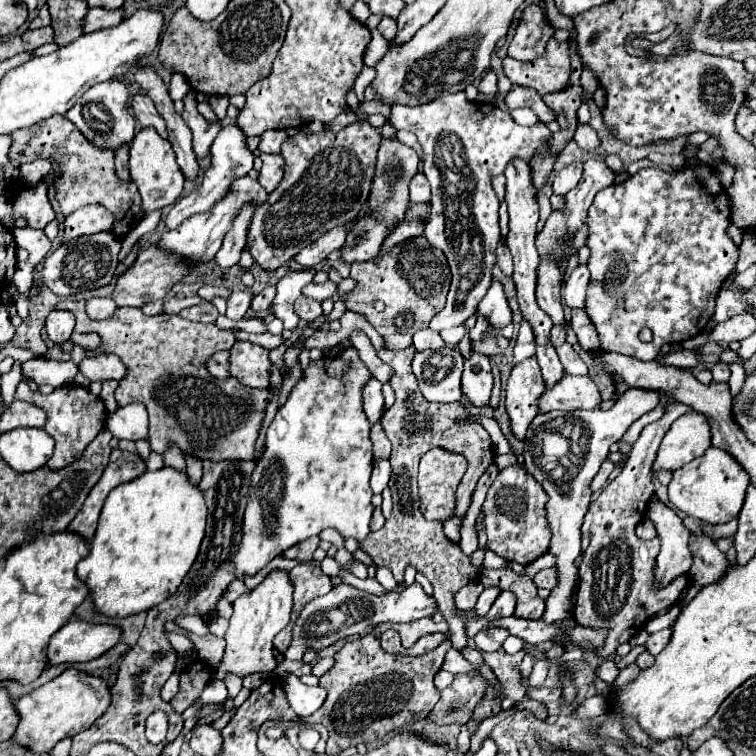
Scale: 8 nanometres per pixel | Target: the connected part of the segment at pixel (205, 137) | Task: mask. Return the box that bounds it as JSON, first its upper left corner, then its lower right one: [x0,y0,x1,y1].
[183,96,221,158]

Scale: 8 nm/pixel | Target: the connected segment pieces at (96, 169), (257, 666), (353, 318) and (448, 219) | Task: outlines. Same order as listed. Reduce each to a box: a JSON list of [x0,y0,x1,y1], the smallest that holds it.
[[9,116,139,224],[215,568,293,680],[283,310,495,650],[389,92,551,332]]

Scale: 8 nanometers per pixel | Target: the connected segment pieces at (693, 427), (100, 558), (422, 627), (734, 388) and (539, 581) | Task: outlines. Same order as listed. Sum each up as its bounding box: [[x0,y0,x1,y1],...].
[[653,410,711,472],[77,466,205,618],[399,618,447,638],[729,364,745,396],[533,568,557,590]]

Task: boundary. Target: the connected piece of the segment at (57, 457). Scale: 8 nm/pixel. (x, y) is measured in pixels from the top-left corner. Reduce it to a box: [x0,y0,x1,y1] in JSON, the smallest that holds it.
[15,381,107,470]

